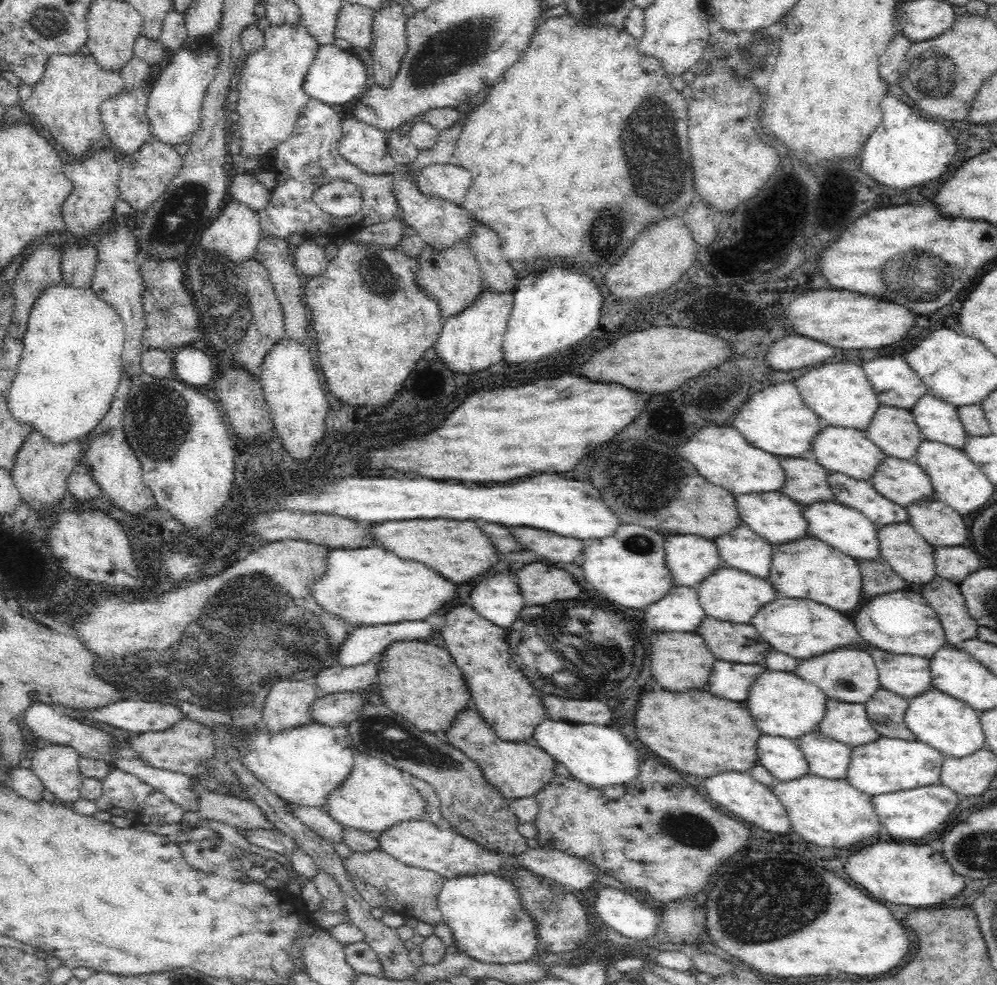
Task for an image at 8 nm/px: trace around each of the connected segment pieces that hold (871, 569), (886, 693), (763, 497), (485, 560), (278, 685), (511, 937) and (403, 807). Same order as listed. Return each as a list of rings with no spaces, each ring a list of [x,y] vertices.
[[[881,556],[876,560],[857,559],[857,563],[862,573],[863,596],[896,592],[896,590],[902,590],[906,584]]]
[[[878,689],[864,704],[872,728],[886,738],[897,738],[912,742],[914,733],[904,722],[908,700],[889,690]]]
[[[780,491],[740,494],[734,496],[734,501],[736,501],[736,509],[738,509],[741,522],[772,545],[792,542],[796,538],[810,535],[808,523],[802,515],[802,506]]]
[[[444,518],[414,519],[408,522],[386,521],[374,523],[371,526],[376,526],[376,528],[368,528],[368,535],[374,539],[374,544],[384,547],[386,551],[394,553],[402,560],[416,560],[432,568],[442,578],[454,582],[455,585],[466,580],[472,581],[472,578],[488,572],[488,568],[494,562],[498,562],[498,556],[496,556],[498,552],[494,552],[488,538],[480,534],[480,528],[476,526],[474,520],[458,522],[444,520]]]
[[[280,680],[272,684],[265,698],[262,719],[271,732],[311,721],[308,708],[318,697],[314,684],[304,680]]]
[[[484,872],[445,879],[437,899],[442,920],[462,953],[492,964],[528,962],[539,951],[539,924],[522,905],[522,893],[507,878]]]
[[[355,752],[352,770],[350,770],[348,778],[344,778],[344,782],[340,782],[338,788],[330,790],[324,796],[323,808],[342,827],[369,831],[372,834],[376,834],[387,830],[398,822],[422,821],[425,814],[424,806],[426,806],[426,801],[420,797],[420,793],[411,785],[409,778],[404,772],[396,767],[387,765],[380,759]]]

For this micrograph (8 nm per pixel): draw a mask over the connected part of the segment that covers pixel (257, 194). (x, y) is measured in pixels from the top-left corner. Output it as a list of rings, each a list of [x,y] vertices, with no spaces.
[[[242,171],[230,180],[228,194],[256,211],[266,208],[272,198],[266,187],[254,177],[254,173]]]

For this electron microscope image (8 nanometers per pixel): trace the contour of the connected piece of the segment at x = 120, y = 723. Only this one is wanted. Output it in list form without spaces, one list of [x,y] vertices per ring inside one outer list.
[[[122,699],[110,702],[100,708],[80,710],[81,722],[88,724],[110,724],[128,732],[158,732],[176,724],[184,715],[174,706],[156,702],[142,702],[136,699]]]

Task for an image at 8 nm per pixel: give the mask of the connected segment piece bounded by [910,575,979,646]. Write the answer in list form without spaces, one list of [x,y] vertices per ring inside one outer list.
[[[936,575],[932,578],[932,582],[920,584],[920,586],[912,584],[910,588],[924,598],[928,606],[936,611],[948,645],[960,646],[961,643],[968,639],[977,638],[977,628],[979,624],[970,617],[970,613],[968,613],[968,609],[966,609],[966,605],[964,605],[964,596],[962,596],[960,592],[958,583],[950,582]]]

